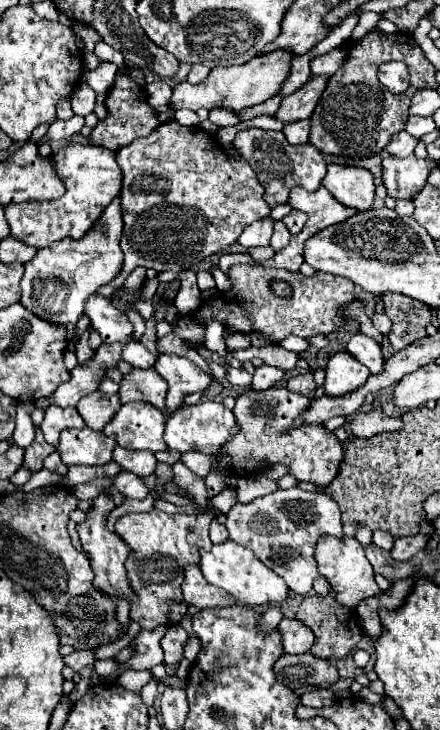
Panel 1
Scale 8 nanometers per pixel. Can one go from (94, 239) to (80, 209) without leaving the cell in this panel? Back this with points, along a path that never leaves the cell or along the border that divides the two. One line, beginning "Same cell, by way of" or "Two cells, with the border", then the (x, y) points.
Two cells, with the border (38, 251), (65, 238), (80, 240), (96, 225), (96, 221), (101, 217), (105, 208), (111, 203), (111, 200), (119, 197)

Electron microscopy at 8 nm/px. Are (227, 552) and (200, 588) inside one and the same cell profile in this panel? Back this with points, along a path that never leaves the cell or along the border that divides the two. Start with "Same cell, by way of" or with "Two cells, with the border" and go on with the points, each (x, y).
Two cells, with the border (199, 565), (207, 582), (228, 592), (233, 596), (237, 604)

